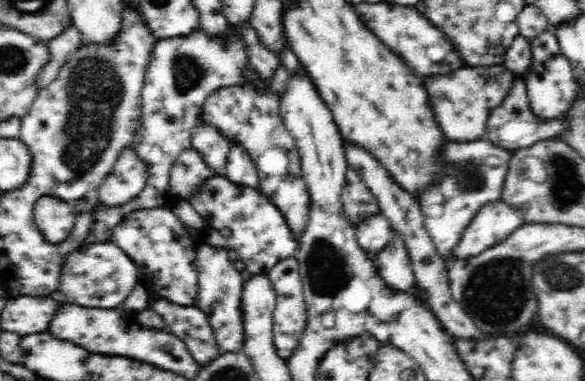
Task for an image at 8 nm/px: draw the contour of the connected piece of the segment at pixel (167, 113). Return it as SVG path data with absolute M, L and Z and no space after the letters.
M229 25L222 36L210 36L199 29L188 36L156 41L142 88L142 131L136 135L130 147L139 159L149 165L146 187L132 201L121 206L108 207L98 203L85 243L109 241L114 226L131 211L160 206L171 208L179 201L171 190L170 168L178 156L191 147L200 125L200 107L213 91L236 84L242 86L247 80L245 72L251 68L250 58L241 29L241 25Z

